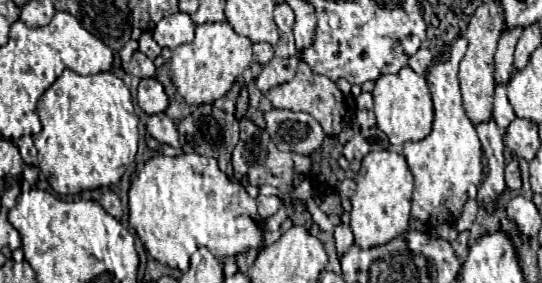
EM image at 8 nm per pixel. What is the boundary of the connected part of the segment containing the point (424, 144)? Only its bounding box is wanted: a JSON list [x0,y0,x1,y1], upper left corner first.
[402,36,482,226]

